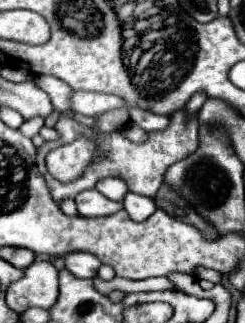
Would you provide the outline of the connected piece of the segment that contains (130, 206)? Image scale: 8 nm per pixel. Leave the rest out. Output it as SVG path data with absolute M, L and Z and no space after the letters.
M131 191L123 197L123 207L125 207L125 211L129 213L129 217L131 217L133 221L137 221L137 223L139 223L139 221L145 221L147 217L151 217L153 211L157 209L153 199L141 197L141 195L131 193Z

